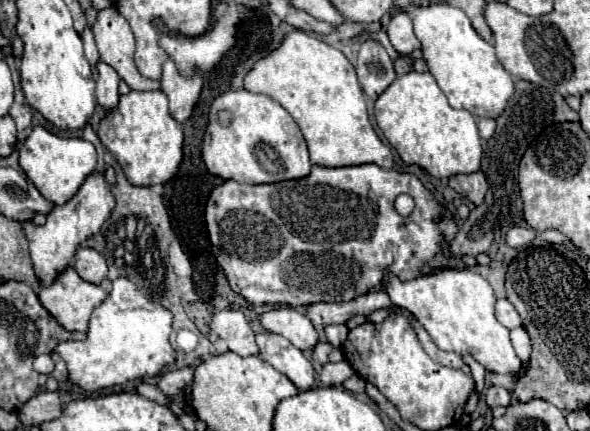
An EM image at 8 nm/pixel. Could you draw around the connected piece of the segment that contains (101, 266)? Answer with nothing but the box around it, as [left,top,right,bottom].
[73,248,107,284]

